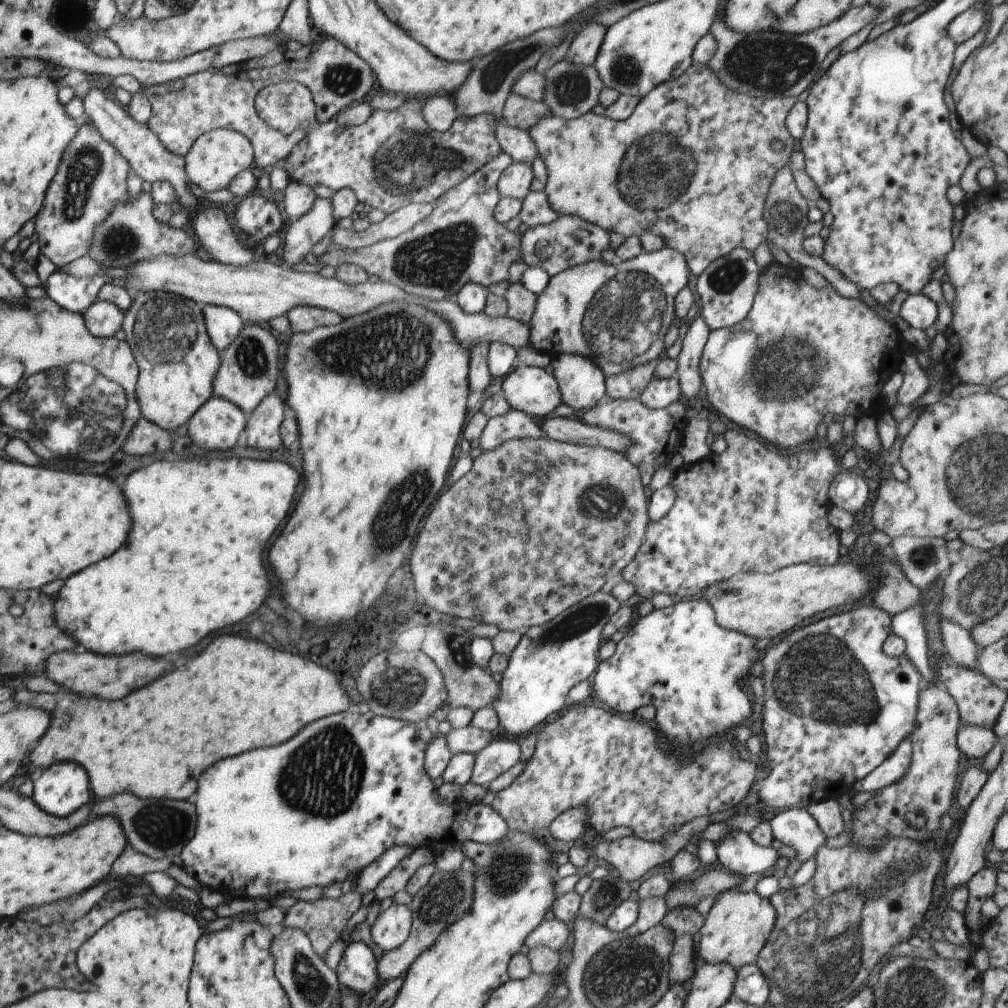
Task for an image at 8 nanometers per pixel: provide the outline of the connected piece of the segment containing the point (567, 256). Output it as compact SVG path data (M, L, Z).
M559 214L558 218L550 224L526 230L520 244L522 244L521 258L530 268L542 268L548 276L554 276L572 266L585 262L602 261L602 253L610 250L610 236L604 228L600 228L576 214Z

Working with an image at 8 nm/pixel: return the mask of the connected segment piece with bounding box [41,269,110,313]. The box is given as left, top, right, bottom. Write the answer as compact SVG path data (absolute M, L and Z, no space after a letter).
M56 269L41 286L58 306L70 312L85 313L97 300L102 285L108 282L108 276L76 277Z

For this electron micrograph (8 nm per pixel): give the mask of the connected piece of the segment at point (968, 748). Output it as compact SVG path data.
M972 724L960 725L957 734L957 744L960 752L977 763L982 762L986 753L994 750L998 740L993 729L972 726Z

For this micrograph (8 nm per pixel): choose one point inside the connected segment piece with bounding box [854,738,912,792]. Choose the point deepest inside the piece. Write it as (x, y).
(891, 770)

